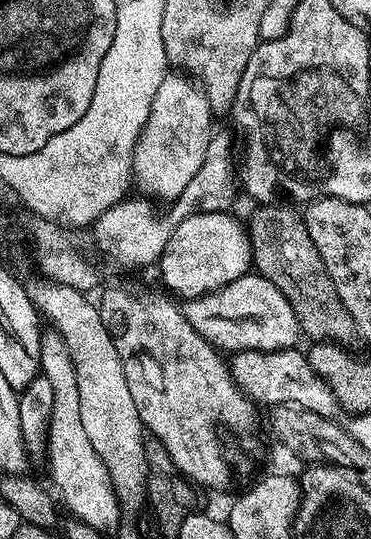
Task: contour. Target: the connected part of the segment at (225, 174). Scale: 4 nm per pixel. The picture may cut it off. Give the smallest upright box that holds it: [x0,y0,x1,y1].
[89,131,237,265]

